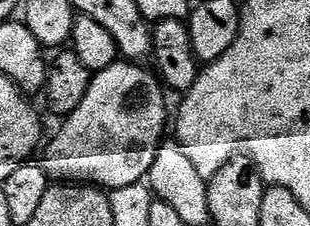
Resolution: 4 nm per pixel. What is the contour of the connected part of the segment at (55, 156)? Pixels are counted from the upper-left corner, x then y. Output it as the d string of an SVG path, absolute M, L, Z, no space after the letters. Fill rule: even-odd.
M118 60L111 63L105 70L92 75L89 90L86 91L84 101L81 102L81 105L77 106L77 110L71 112L64 119L61 130L57 134L52 135L52 138L48 141L50 143L45 150L45 158L42 159L41 163L50 179L61 182L88 182L107 190L115 190L120 187L138 184L150 173L153 158L156 156L156 150L165 134L163 130L167 118L167 106L165 104L165 96L163 94L165 90L162 83L149 68L147 70L143 66L134 61Z

